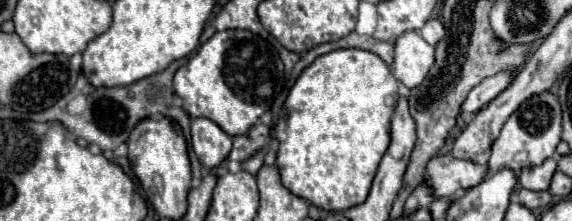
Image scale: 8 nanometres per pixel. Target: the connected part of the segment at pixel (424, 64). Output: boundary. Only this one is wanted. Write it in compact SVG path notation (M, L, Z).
M416 30L404 32L396 40L394 76L408 88L418 86L434 64L434 46L430 46Z

